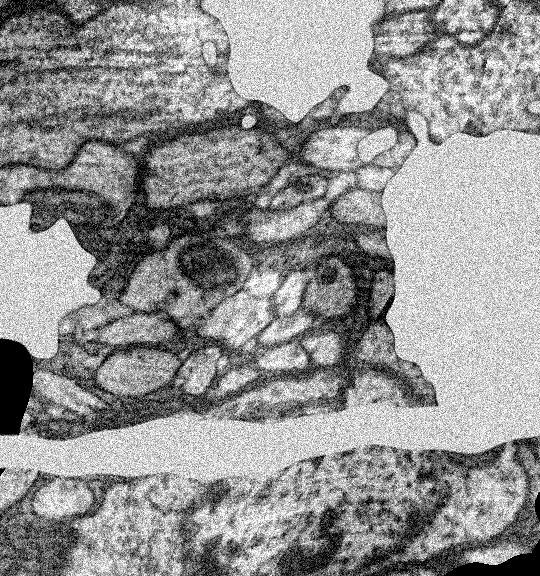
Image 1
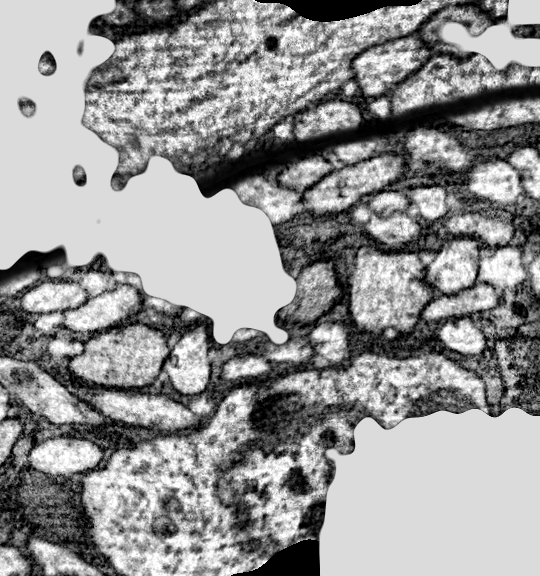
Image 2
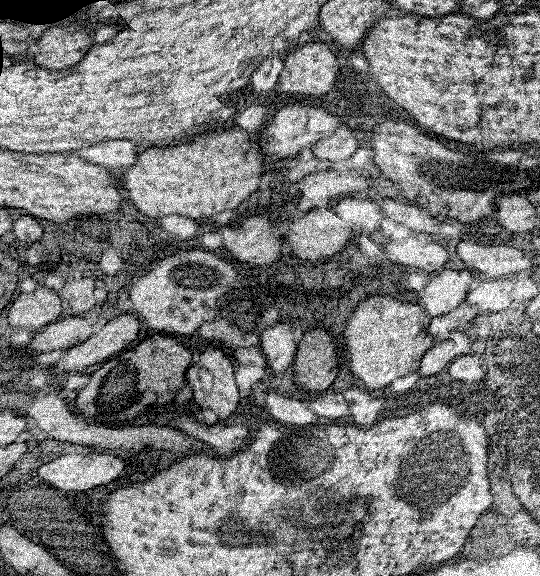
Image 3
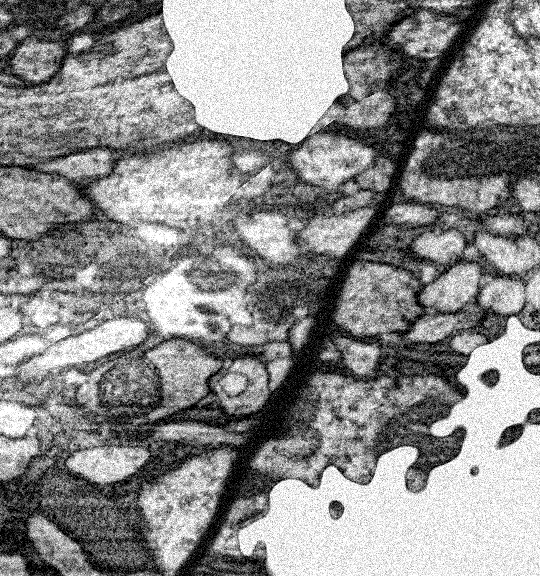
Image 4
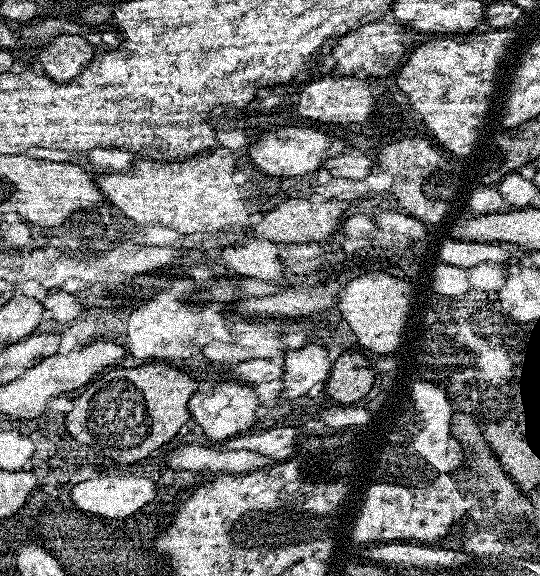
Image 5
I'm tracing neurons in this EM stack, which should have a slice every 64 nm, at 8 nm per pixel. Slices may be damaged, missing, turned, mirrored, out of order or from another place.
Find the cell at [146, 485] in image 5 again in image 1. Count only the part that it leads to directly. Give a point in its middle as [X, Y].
[62, 496]

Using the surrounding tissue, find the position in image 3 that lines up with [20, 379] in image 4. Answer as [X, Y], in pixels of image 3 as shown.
[20, 390]

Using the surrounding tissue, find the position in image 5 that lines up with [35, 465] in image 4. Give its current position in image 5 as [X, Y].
[35, 501]

